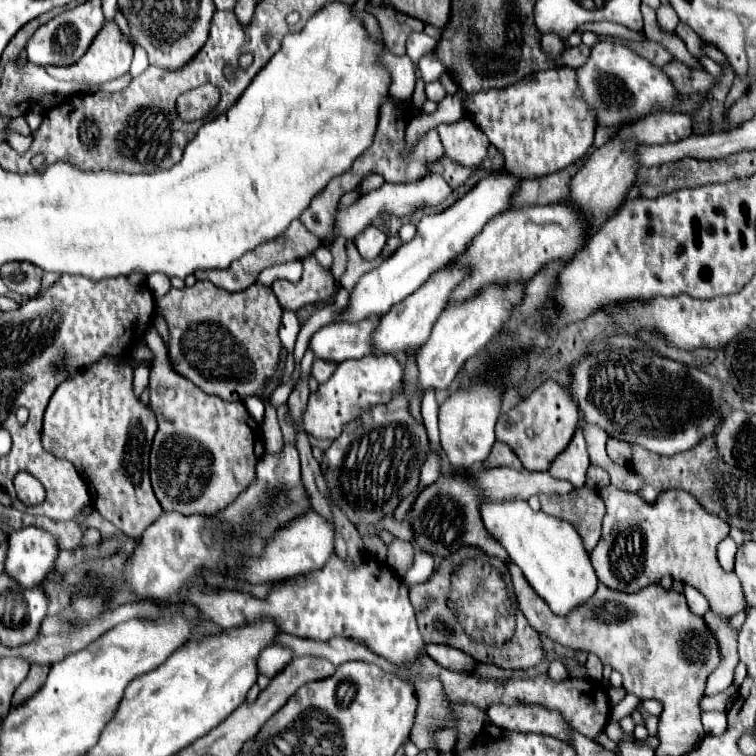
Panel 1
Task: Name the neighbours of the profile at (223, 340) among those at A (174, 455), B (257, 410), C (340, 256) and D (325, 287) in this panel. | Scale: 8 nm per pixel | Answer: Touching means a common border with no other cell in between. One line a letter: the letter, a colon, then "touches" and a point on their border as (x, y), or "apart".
A: touches (195, 383)
B: touches (251, 395)
C: apart
D: touches (277, 299)

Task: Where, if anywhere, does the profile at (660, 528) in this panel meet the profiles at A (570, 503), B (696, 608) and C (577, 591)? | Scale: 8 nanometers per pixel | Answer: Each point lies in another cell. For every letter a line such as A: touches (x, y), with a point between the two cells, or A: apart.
A: touches (602, 519)
B: touches (701, 593)
C: touches (593, 567)

